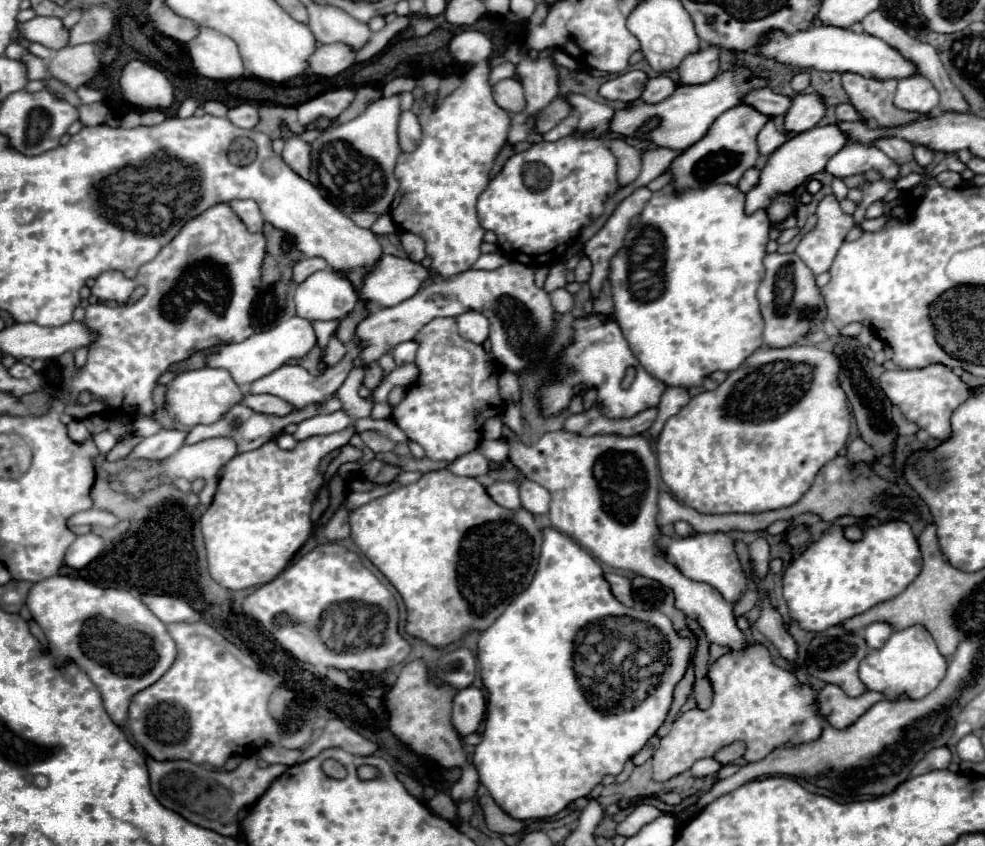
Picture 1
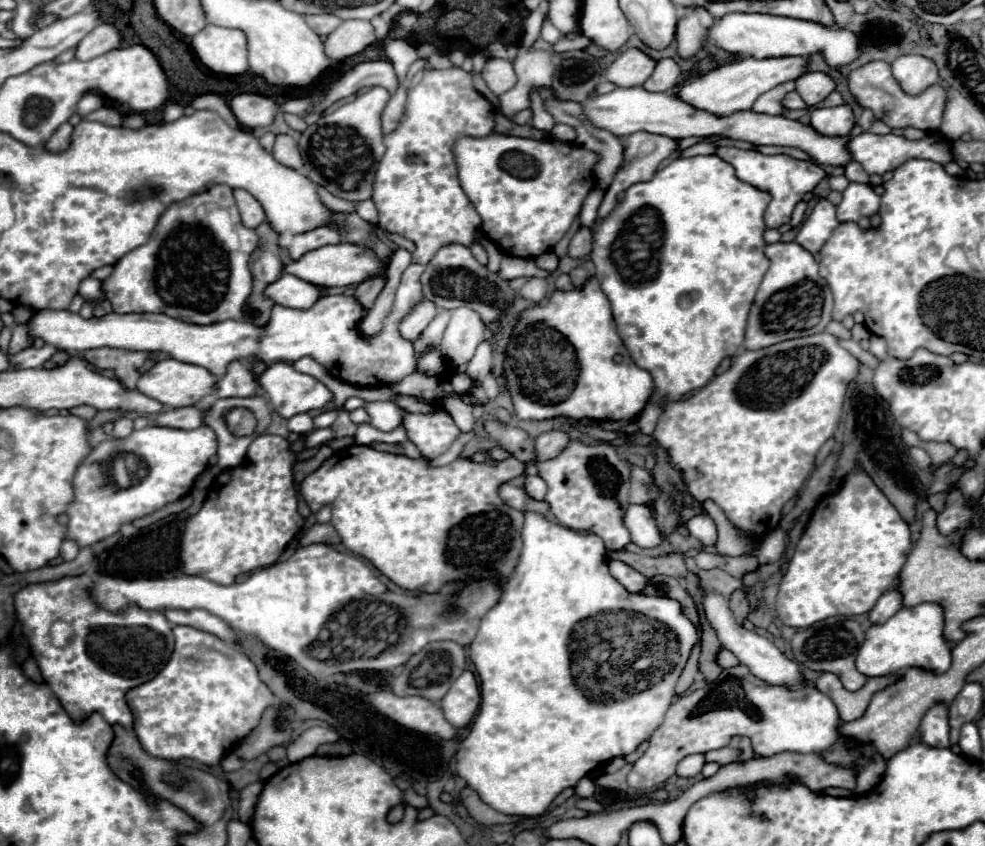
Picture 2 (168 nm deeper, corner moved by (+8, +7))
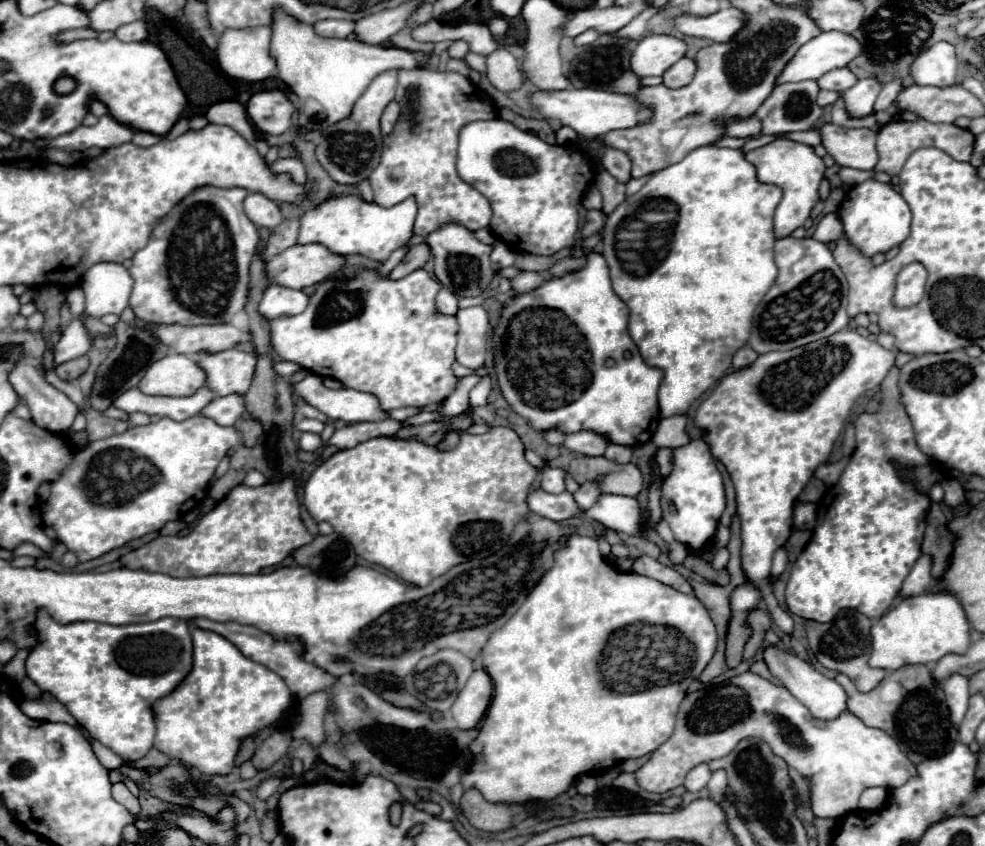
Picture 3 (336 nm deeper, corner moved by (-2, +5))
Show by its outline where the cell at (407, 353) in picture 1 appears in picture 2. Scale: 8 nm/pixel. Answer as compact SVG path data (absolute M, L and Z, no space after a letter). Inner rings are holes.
M420 301L412 311L410 315L400 323L400 333L404 339L410 339L414 341L426 327L428 323L434 319L436 315L436 305L432 301Z

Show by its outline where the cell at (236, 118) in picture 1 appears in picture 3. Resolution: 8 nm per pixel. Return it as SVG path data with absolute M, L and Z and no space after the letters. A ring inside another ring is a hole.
M260 91L250 97L246 113L262 133L280 135L292 125L294 105L282 91Z

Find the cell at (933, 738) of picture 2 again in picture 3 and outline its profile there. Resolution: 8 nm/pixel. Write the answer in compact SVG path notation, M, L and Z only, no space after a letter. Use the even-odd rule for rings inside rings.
M952 675L948 677L944 683L944 695L946 695L946 705L948 705L948 711L950 711L950 723L952 727L960 727L962 719L964 719L964 713L968 709L968 677L962 677L962 675Z

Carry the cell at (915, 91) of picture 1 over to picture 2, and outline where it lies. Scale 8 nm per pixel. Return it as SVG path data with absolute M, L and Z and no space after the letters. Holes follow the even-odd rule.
M902 55L892 63L892 75L910 95L918 95L926 87L940 81L938 67L924 55Z

